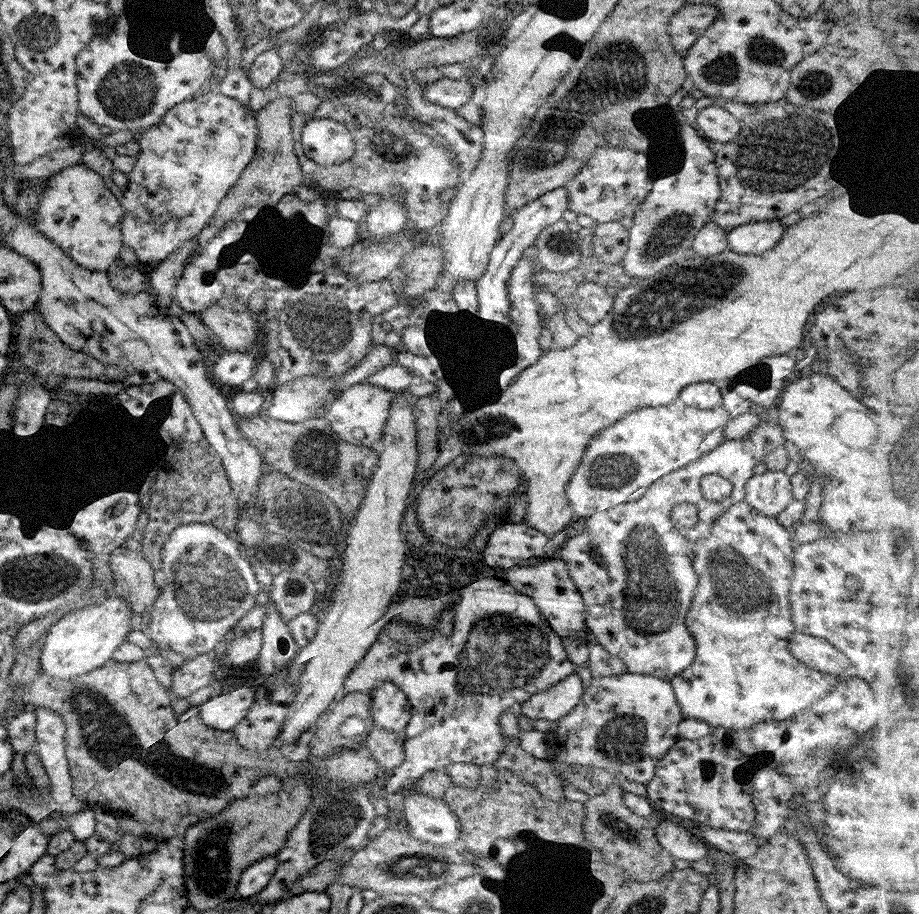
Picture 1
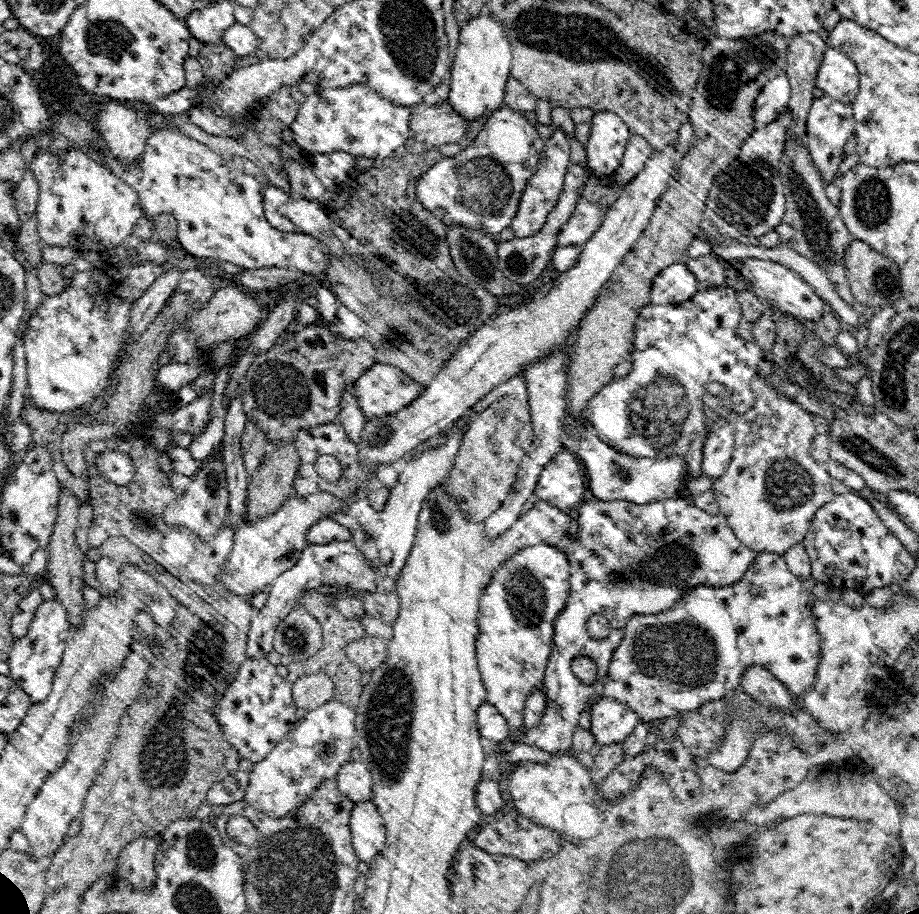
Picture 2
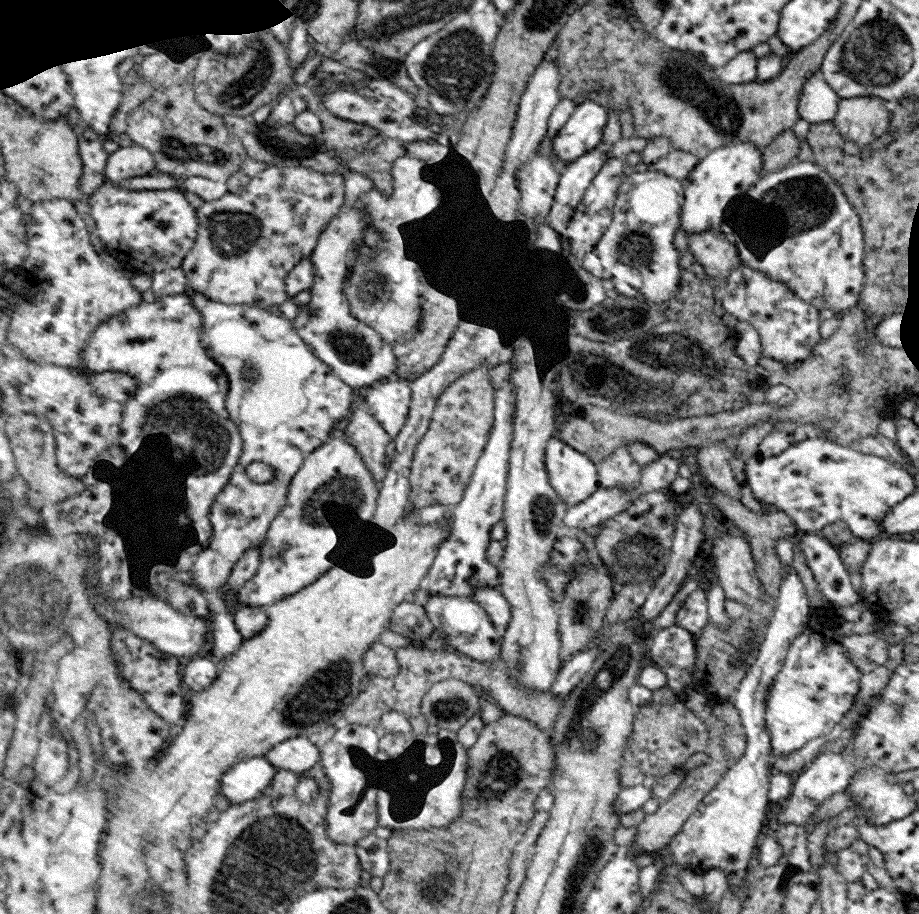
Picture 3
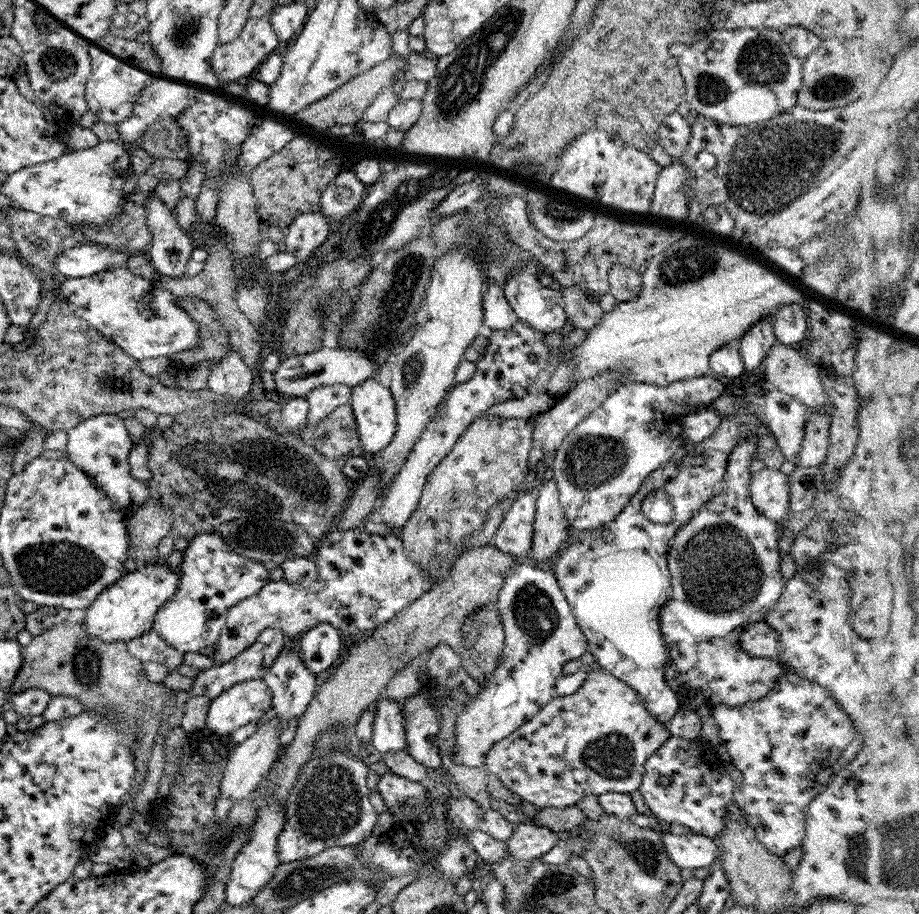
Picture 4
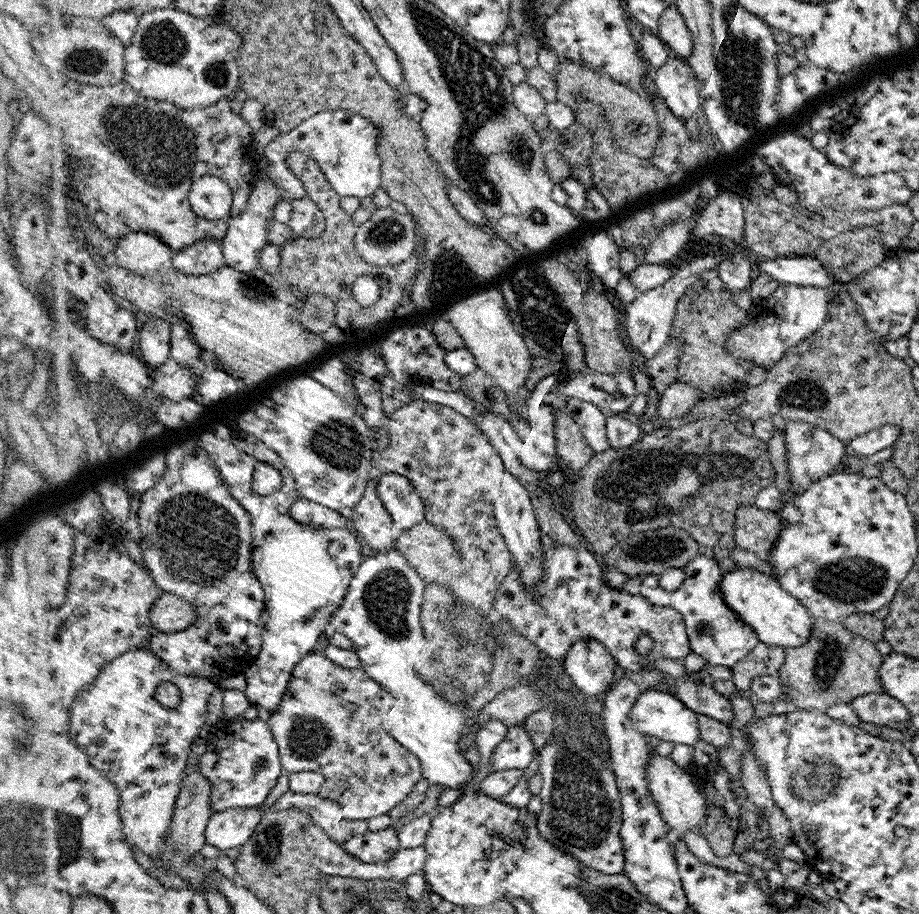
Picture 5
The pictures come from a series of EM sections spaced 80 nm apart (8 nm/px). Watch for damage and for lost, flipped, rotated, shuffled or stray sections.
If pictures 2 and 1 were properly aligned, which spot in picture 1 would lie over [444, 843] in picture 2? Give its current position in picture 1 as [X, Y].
[801, 304]

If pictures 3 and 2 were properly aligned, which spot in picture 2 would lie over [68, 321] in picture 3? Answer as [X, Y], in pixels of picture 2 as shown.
[834, 664]

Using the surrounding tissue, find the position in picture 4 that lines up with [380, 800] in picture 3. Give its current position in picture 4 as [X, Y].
[649, 191]

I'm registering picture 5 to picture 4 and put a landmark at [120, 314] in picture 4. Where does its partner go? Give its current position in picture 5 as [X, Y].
[788, 326]

